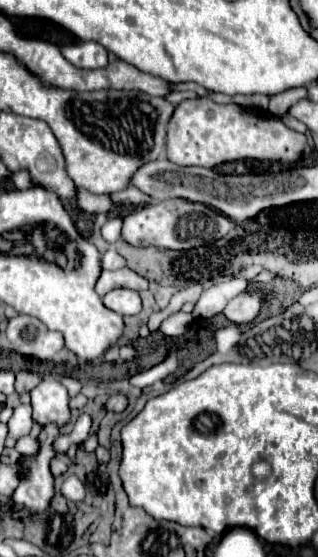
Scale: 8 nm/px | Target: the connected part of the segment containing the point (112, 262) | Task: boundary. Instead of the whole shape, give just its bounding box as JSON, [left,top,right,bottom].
[101,248,125,270]

